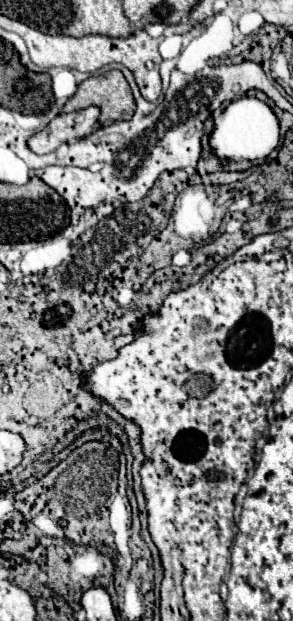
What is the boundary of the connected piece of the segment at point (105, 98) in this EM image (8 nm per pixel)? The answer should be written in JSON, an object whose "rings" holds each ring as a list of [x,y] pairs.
{"rings":[[[108,71],[100,77],[90,77],[86,81],[82,81],[78,85],[78,91],[68,99],[68,103],[64,105],[64,113],[72,113],[72,111],[78,111],[78,109],[86,109],[86,107],[98,107],[100,109],[100,123],[108,123],[108,121],[126,121],[132,117],[134,113],[134,97],[132,97],[132,91],[124,79],[124,75],[120,71]]]}

